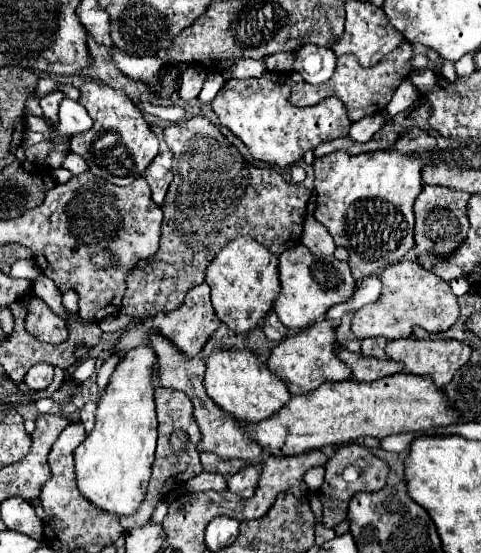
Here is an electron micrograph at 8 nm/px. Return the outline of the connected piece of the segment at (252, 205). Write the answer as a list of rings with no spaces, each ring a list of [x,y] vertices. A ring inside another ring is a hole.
[[[193,116],[181,124],[167,126],[163,130],[165,142],[169,150],[173,152],[173,182],[169,184],[167,198],[163,202],[163,226],[161,226],[161,244],[155,256],[149,258],[145,268],[133,268],[127,274],[127,290],[123,296],[123,312],[133,318],[145,318],[151,314],[157,314],[161,310],[175,310],[183,304],[183,298],[187,290],[193,286],[205,282],[205,270],[213,262],[215,254],[229,244],[231,240],[239,236],[251,236],[259,244],[271,250],[273,256],[283,254],[283,250],[289,250],[291,246],[297,246],[301,242],[303,232],[303,220],[305,220],[305,206],[311,196],[311,190],[307,190],[301,184],[289,182],[281,176],[277,168],[255,168],[249,164],[233,144],[225,140],[225,136],[207,120],[201,122],[203,116]],[[197,126],[197,134],[169,134],[169,130],[183,130]]]

